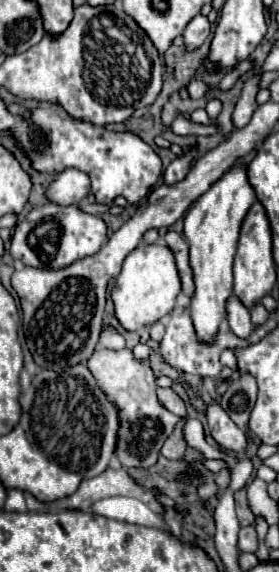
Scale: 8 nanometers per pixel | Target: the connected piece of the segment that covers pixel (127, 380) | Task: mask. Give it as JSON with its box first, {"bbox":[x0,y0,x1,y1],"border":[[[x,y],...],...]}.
{"bbox":[87,349,179,469],"border":[[[97,349],[87,361],[87,367],[91,375],[97,379],[101,391],[105,391],[107,399],[117,407],[119,413],[115,457],[123,467],[143,467],[143,469],[153,467],[159,459],[163,443],[167,441],[175,423],[179,421],[179,417],[169,413],[159,401],[153,371],[143,363],[139,363],[137,359],[133,359],[129,349],[121,351]]]}

